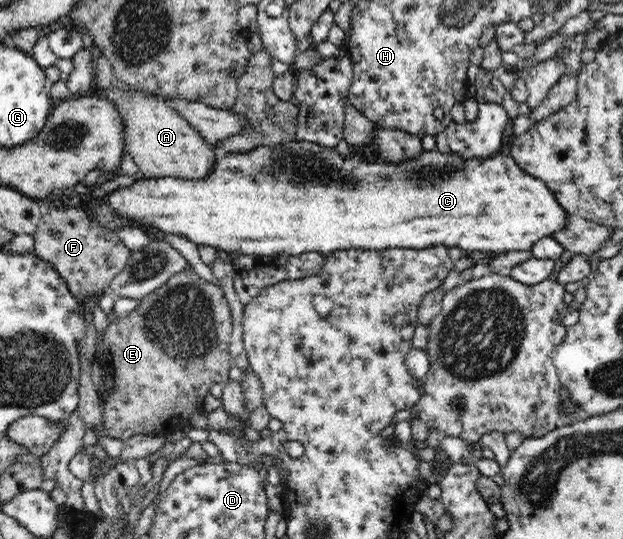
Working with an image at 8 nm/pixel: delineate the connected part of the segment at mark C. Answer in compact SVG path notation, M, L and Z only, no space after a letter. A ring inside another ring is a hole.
M293 141L288 144L274 147L260 147L249 154L229 154L217 159L215 170L209 178L199 182L189 179L161 178L160 180L137 180L131 187L120 187L118 190L107 194L104 198L89 199L83 203L83 209L90 215L90 219L100 223L108 231L116 233L121 227L139 227L159 229L160 236L179 235L187 237L196 246L206 245L213 250L224 251L227 254L243 254L245 256L281 256L302 255L308 252L317 252L326 255L339 249L361 248L366 250L377 250L393 247L423 248L433 247L434 244L444 244L445 247L458 247L464 253L481 251L483 253L493 252L503 254L511 251L530 251L532 247L544 237L552 237L559 233L569 223L569 213L561 207L553 192L549 190L545 181L529 175L509 155L493 155L493 159L461 159L457 155L445 155L439 151L424 151L419 159L404 162L401 165L382 165L381 160L375 160L373 156L363 148L352 149L351 155L342 157L336 149L326 149L317 143Z

